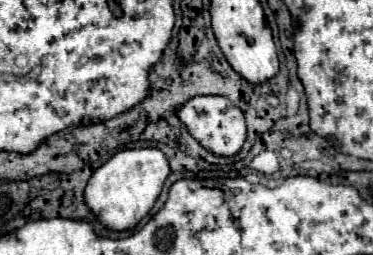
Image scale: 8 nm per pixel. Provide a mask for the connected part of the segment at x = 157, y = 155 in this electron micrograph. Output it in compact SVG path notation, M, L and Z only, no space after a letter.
M158 148L122 150L92 174L84 190L84 202L96 220L108 230L132 230L152 210L168 174L168 160Z

